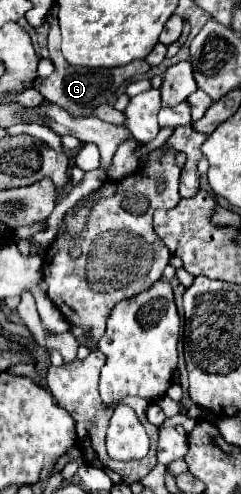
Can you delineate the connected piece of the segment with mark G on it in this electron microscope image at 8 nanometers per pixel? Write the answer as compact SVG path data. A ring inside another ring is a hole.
M50 16L48 18L48 24L50 24L48 50L50 50L50 58L52 58L52 64L54 64L54 72L48 78L38 76L32 82L32 88L36 88L44 96L44 100L62 106L64 110L68 110L74 116L90 116L90 110L94 106L100 106L100 104L110 102L114 98L116 90L126 80L132 80L134 76L146 74L150 70L150 64L146 60L134 60L134 62L130 62L126 66L120 66L120 68L98 68L98 70L70 66L70 64L66 64L66 60L60 54L60 28L58 28L58 20L54 16Z

